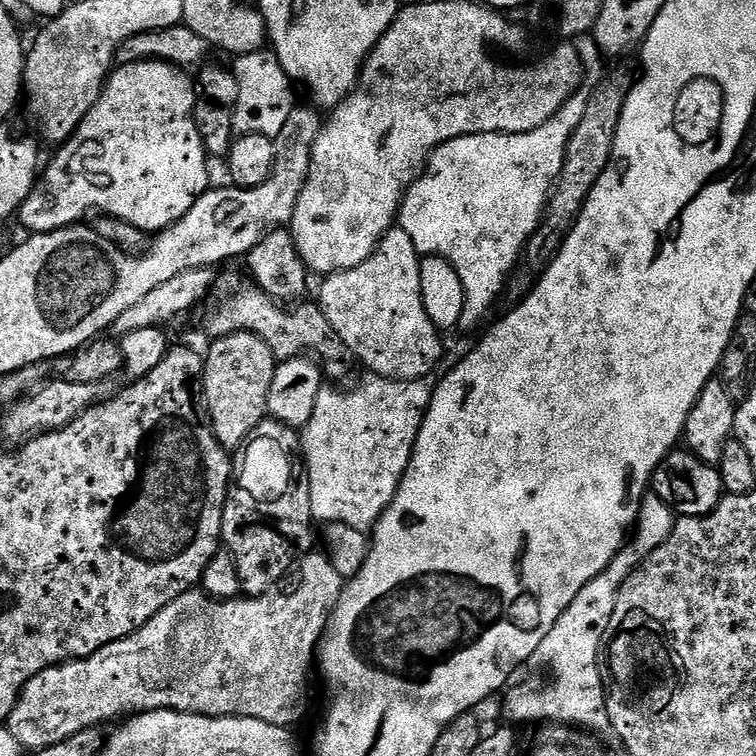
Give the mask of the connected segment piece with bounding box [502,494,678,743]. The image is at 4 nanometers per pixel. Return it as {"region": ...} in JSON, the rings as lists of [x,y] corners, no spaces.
{"region":[[[654,494],[642,498],[640,513],[622,550],[618,550],[610,566],[606,566],[598,578],[590,578],[590,582],[578,590],[574,602],[570,602],[570,606],[560,612],[558,622],[554,622],[550,634],[542,638],[542,646],[534,650],[531,663],[536,664],[540,671],[540,676],[532,680],[536,688],[507,689],[503,693],[502,716],[505,723],[512,726],[524,722],[586,726],[606,742],[617,741],[616,731],[605,706],[604,680],[600,676],[598,663],[600,647],[626,578],[630,578],[637,566],[662,542],[666,542],[666,538],[670,538],[677,519],[678,513],[666,502],[662,502],[662,498]]]}

